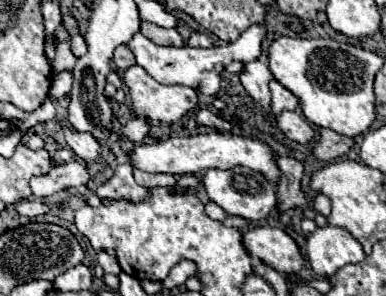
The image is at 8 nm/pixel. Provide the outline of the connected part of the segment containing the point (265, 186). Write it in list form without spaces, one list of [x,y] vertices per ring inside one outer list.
[[[235,166],[229,170],[207,170],[203,174],[203,186],[209,194],[209,198],[219,204],[227,214],[241,216],[245,220],[263,220],[267,214],[277,206],[277,196],[275,196],[275,186],[265,180],[265,176],[243,168]]]

